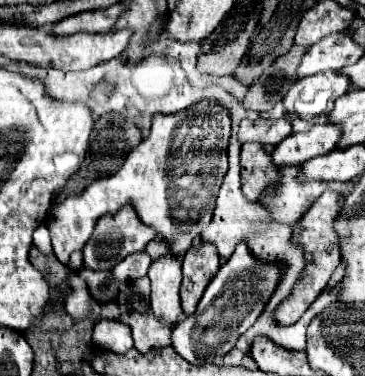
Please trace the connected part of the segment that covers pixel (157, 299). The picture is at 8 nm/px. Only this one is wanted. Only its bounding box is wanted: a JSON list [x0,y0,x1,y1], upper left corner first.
[148,253,182,323]

